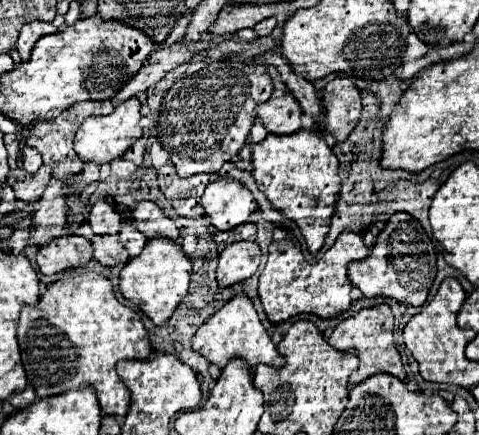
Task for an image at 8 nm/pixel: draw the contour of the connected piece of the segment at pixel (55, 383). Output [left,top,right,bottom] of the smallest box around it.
[17,273,151,417]

